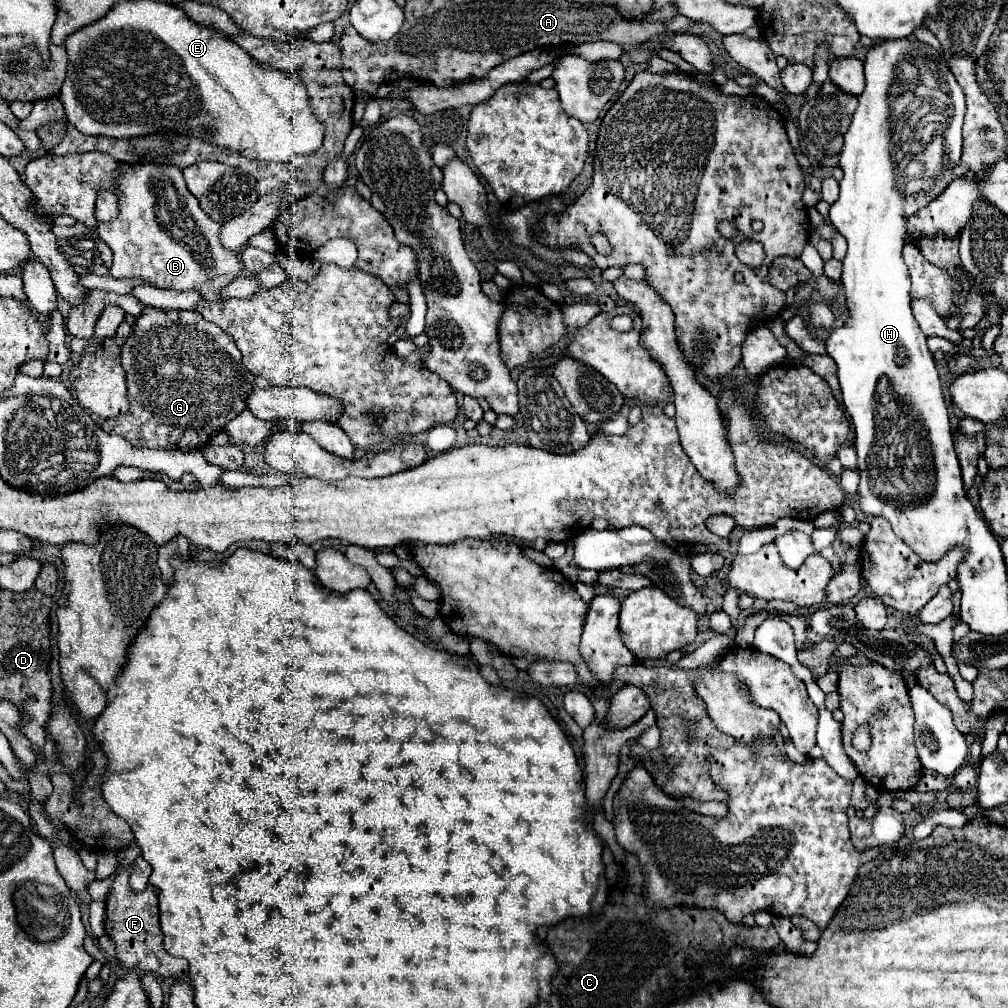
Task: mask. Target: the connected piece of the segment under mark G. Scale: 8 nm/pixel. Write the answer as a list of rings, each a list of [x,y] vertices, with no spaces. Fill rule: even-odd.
[[[146,305],[142,315],[134,321],[134,335],[130,335],[120,349],[122,367],[126,371],[126,387],[130,409],[126,415],[106,419],[102,429],[124,437],[132,447],[148,449],[202,449],[224,425],[246,409],[246,399],[254,391],[256,375],[244,367],[242,353],[218,325],[200,317],[198,311],[156,309]]]

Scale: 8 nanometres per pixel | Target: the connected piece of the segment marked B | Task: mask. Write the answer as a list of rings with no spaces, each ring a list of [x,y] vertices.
[[[122,165],[122,177],[118,181],[118,201],[120,201],[120,217],[114,223],[98,223],[95,230],[91,230],[80,223],[72,227],[52,226],[52,232],[57,238],[69,239],[81,234],[96,235],[112,249],[112,267],[110,275],[124,279],[140,279],[152,287],[174,289],[174,291],[198,291],[204,301],[208,303],[224,303],[226,299],[220,291],[234,281],[242,271],[242,261],[236,251],[226,249],[220,243],[220,223],[212,221],[204,209],[198,205],[196,197],[188,191],[184,183],[184,175],[180,169],[172,165]]]

